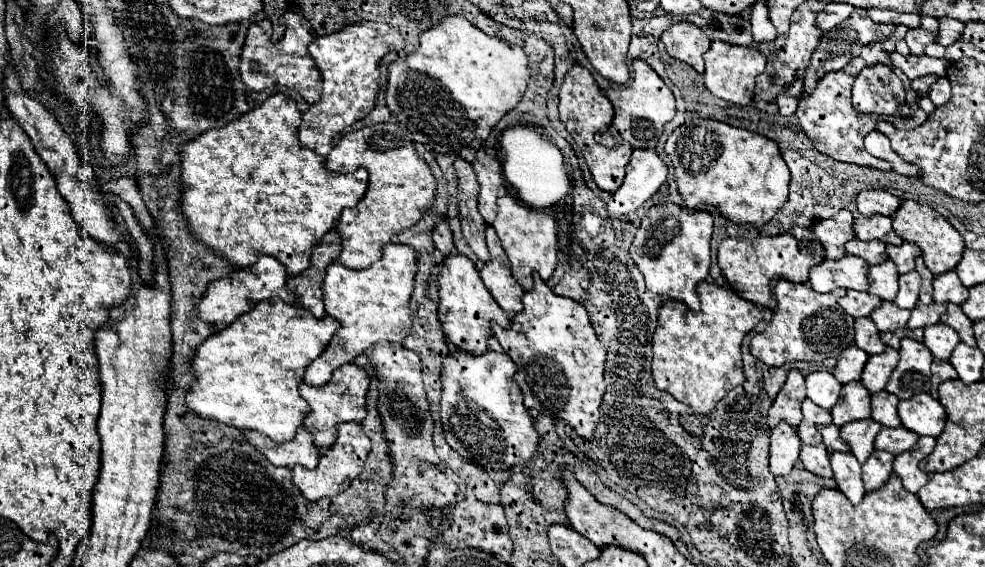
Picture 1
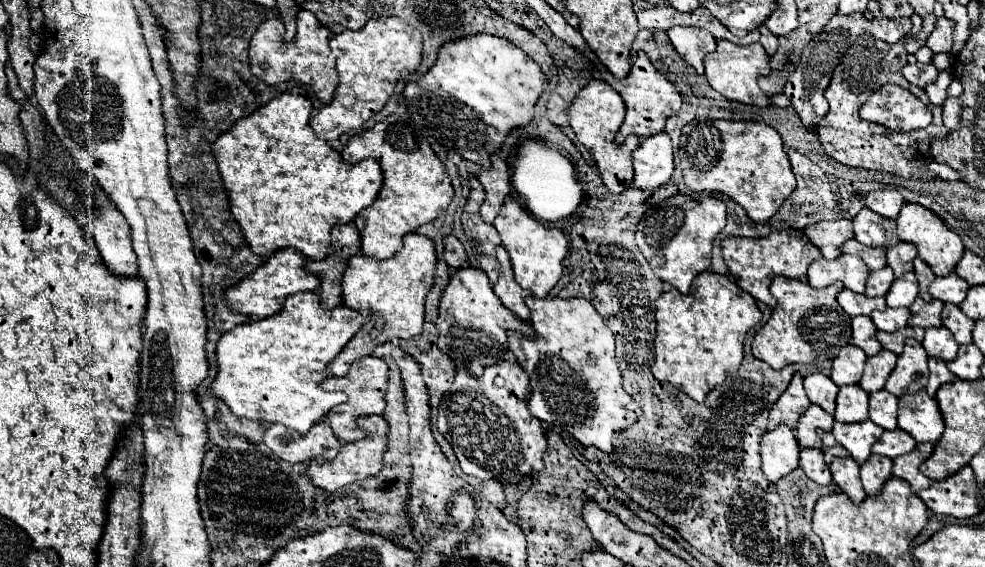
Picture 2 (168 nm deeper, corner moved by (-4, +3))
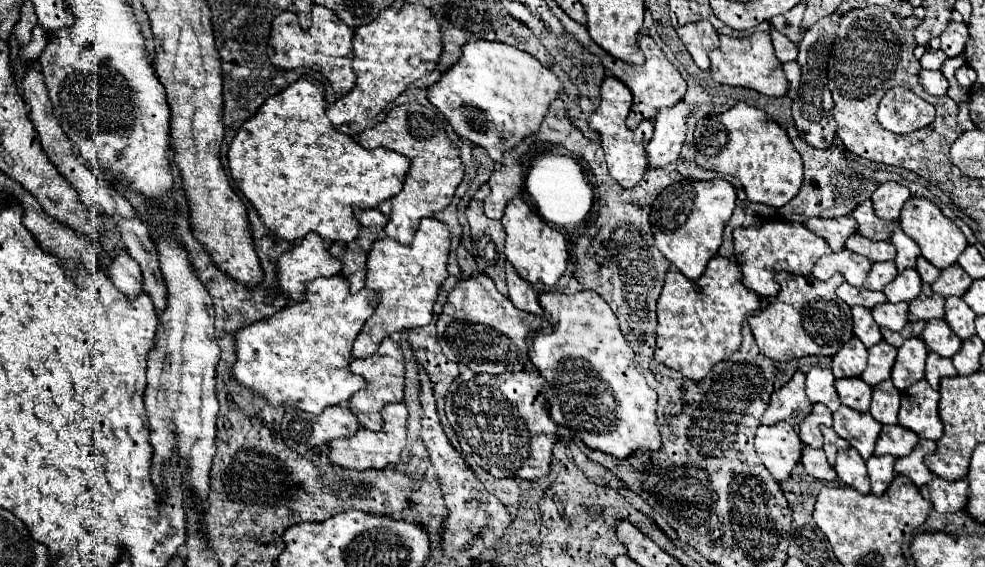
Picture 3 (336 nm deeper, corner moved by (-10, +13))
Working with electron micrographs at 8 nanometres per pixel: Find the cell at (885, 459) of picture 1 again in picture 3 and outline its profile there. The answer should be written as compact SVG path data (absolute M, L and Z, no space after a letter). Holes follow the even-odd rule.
M890 454L868 458L868 462L866 462L868 476L872 482L872 492L876 496L880 496L890 486L892 478L894 478L894 462L896 462L896 458L892 458Z

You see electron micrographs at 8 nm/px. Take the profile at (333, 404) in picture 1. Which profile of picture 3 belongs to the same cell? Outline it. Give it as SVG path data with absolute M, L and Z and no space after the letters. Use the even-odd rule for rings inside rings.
M386 338L370 358L352 360L348 368L354 374L364 374L364 378L366 378L366 388L356 392L350 398L350 412L358 416L360 426L364 426L368 430L380 430L382 428L380 408L384 404L390 404L390 402L402 402L402 396L404 396L404 356L402 356L400 344L390 340L390 338Z

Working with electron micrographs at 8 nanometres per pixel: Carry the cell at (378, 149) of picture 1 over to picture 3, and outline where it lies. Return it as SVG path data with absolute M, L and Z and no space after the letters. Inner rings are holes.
M418 102L396 106L388 112L384 122L360 132L358 144L362 148L390 148L410 160L410 170L406 174L402 192L378 204L378 210L388 218L384 234L400 244L410 244L420 220L444 210L452 202L454 190L464 178L460 154L452 140L446 136L442 114L438 114L434 106L422 106Z

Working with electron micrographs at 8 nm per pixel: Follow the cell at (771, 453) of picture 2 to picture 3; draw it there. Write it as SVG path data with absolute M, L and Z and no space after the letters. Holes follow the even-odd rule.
M788 422L758 426L756 430L756 452L778 482L790 476L792 468L800 462L802 448L800 436Z

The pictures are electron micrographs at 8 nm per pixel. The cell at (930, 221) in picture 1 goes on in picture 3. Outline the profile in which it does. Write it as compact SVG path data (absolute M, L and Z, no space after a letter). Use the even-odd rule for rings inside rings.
M912 196L912 198L906 200L906 204L902 208L902 214L900 214L900 228L920 246L922 256L940 270L956 264L958 256L968 246L968 242L966 242L964 234L960 232L960 228L950 218L946 218L934 202L926 200L926 198Z

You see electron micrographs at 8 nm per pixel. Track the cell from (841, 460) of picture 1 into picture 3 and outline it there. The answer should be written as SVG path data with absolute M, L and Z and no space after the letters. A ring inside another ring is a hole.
M848 448L848 450L838 450L838 458L836 458L836 472L838 478L856 488L862 494L870 492L870 480L868 480L868 472L866 472L866 464L862 460L862 456L858 454L858 450Z

